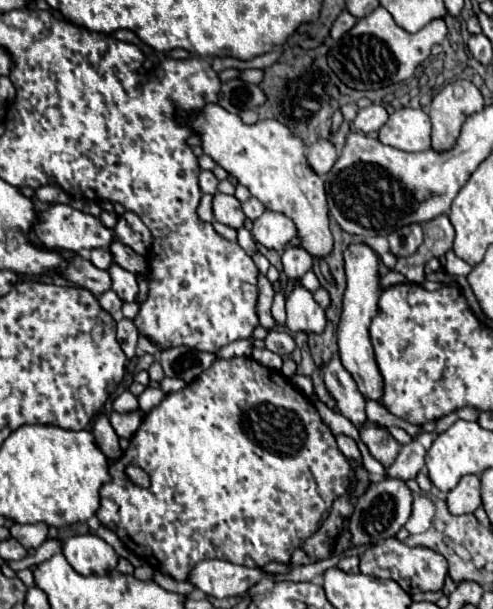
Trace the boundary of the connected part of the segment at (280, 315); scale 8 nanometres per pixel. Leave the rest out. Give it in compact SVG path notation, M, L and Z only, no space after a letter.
M281 283L281 291L275 295L273 299L273 307L271 307L271 313L275 317L275 321L279 325L285 323L285 283Z

